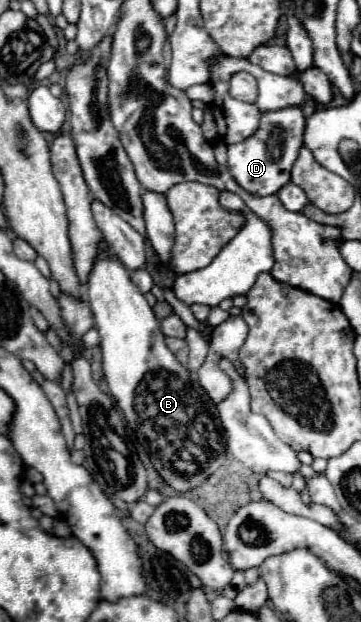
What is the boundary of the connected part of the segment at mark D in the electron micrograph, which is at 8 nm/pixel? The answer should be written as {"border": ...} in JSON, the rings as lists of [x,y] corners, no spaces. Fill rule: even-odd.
{"border":[[[287,106],[275,112],[263,112],[257,130],[249,138],[227,146],[227,164],[231,176],[237,180],[237,184],[241,184],[255,196],[277,194],[279,188],[289,182],[291,166],[303,146],[303,132],[305,114],[301,106]]]}

